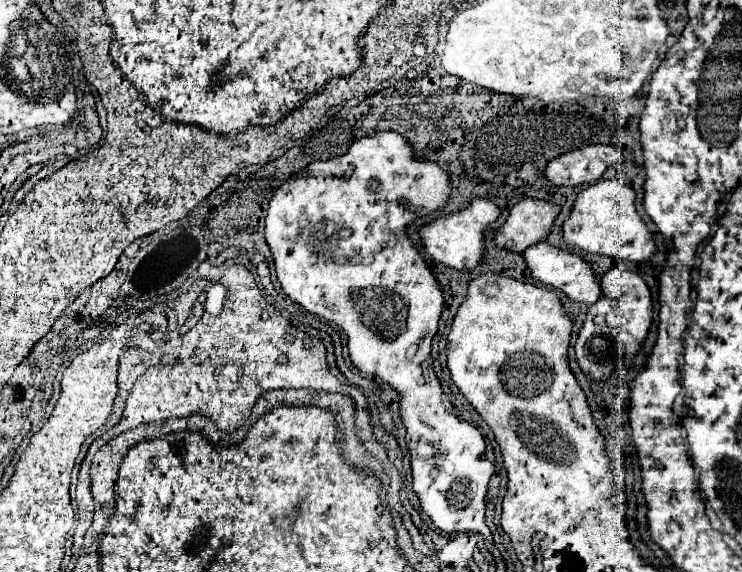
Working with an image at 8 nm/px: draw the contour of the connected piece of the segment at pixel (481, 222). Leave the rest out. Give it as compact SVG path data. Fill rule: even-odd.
M474 198L468 208L460 210L456 214L450 214L448 218L434 220L432 224L420 228L420 238L424 242L426 254L430 254L432 260L436 260L436 262L440 262L440 264L444 264L448 268L460 270L460 272L476 270L478 266L482 266L484 252L486 252L484 230L488 226L492 226L492 222L498 216L500 216L500 208L496 204L492 204L486 198Z

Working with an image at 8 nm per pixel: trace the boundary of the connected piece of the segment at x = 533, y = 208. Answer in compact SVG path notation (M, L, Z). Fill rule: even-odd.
M534 198L520 200L516 206L512 206L508 220L496 232L496 246L522 254L528 246L534 246L548 238L560 210L562 208L552 202Z

